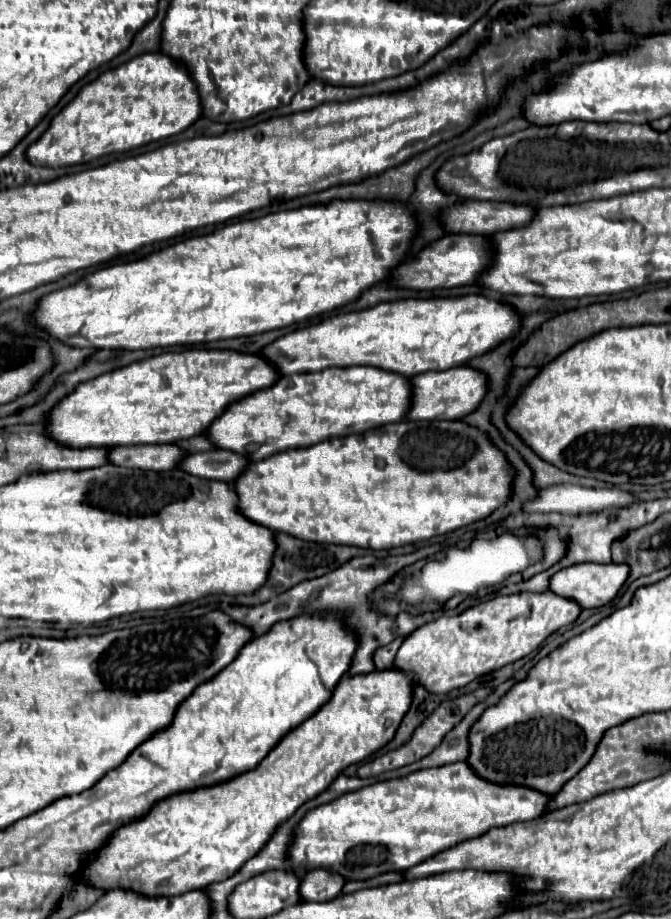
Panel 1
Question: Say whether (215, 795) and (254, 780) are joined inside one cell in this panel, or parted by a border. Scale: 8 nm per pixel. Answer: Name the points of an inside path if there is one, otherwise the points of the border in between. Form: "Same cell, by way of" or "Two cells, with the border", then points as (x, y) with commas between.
Same cell, by way of (232, 786)

